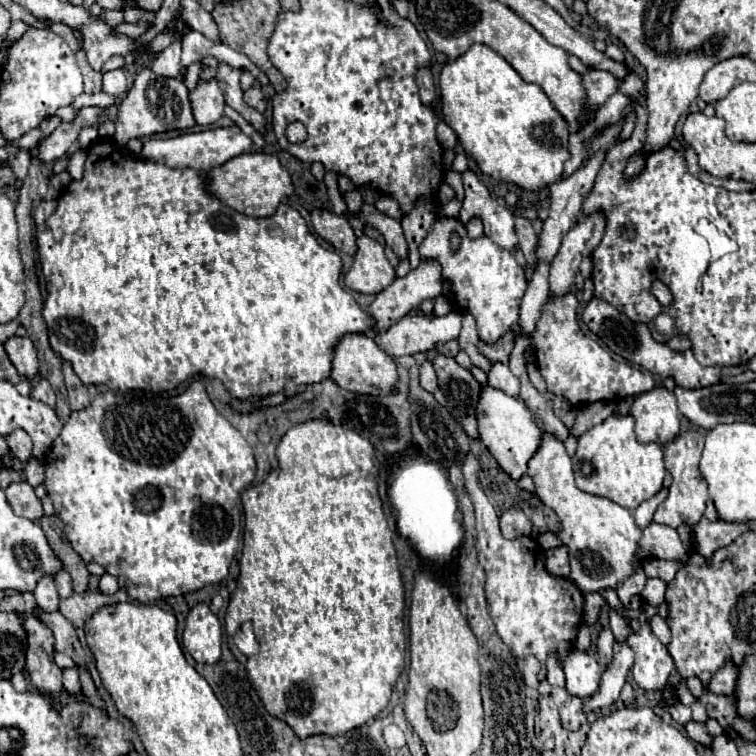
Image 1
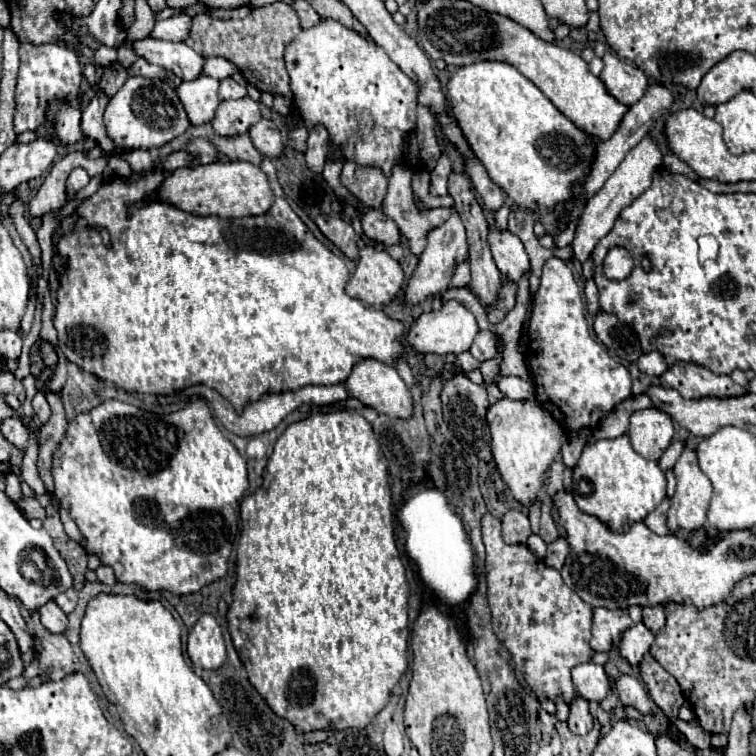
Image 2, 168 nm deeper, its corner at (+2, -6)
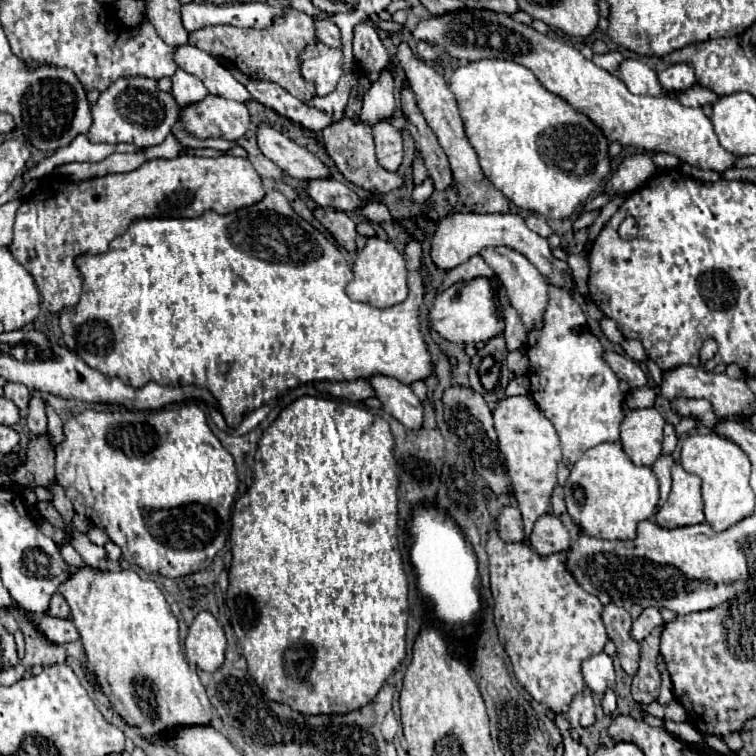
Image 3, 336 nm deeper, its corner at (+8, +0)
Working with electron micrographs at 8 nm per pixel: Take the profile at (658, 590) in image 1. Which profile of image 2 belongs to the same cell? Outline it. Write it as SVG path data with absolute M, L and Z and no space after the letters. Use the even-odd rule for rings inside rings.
M646 608L644 610L644 620L642 620L654 634L666 624L666 612L664 608Z

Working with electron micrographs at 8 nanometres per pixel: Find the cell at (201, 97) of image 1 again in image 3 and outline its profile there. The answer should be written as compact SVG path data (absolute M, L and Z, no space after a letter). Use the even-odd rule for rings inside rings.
M178 68L172 76L172 96L178 102L180 108L202 102L208 96L206 86L200 82L200 78L184 72L182 68Z

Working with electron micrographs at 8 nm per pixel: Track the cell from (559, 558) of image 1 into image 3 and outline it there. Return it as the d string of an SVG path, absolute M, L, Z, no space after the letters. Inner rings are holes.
M544 514L534 524L534 530L530 536L530 546L542 556L550 556L550 554L568 550L570 536L558 516Z

